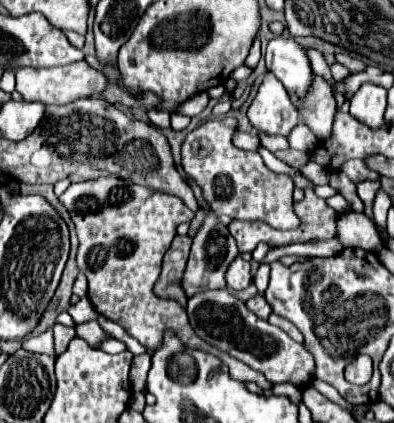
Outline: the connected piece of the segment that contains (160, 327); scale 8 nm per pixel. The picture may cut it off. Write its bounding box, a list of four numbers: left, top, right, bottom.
[61,176,273,392]

